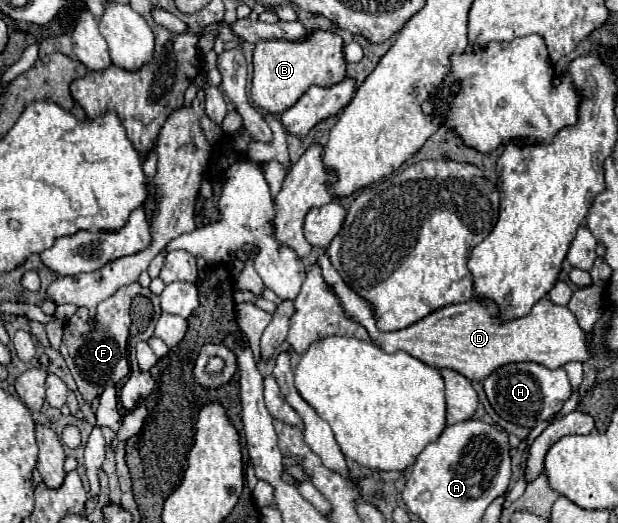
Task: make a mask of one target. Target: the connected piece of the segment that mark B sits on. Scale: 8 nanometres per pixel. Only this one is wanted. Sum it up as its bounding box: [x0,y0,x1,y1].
[251,31,346,114]

